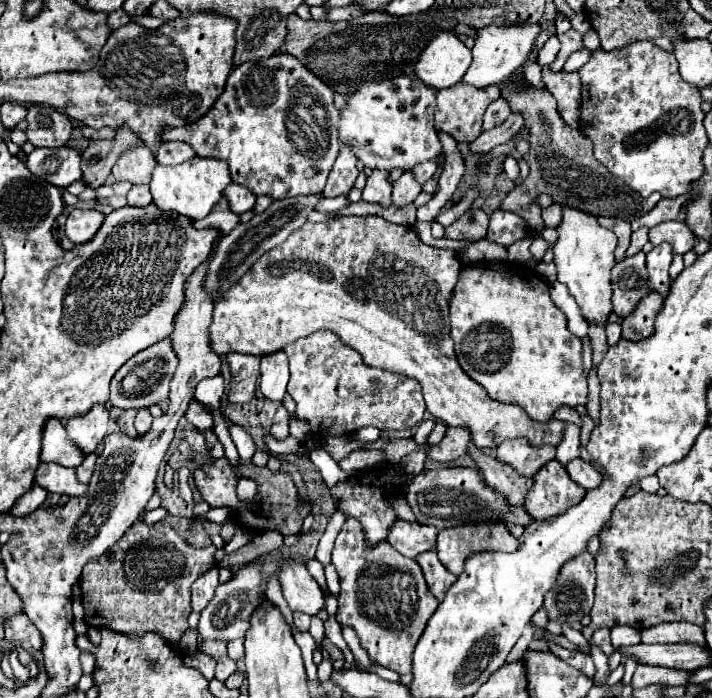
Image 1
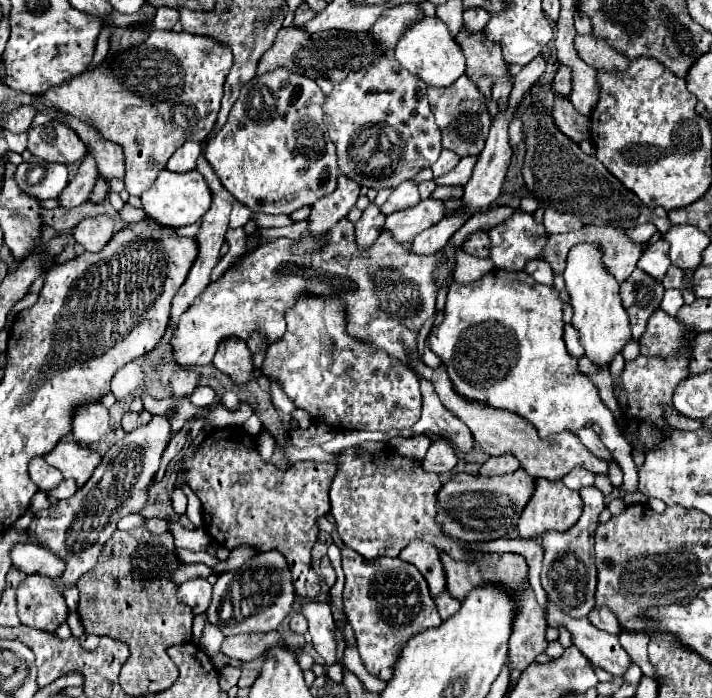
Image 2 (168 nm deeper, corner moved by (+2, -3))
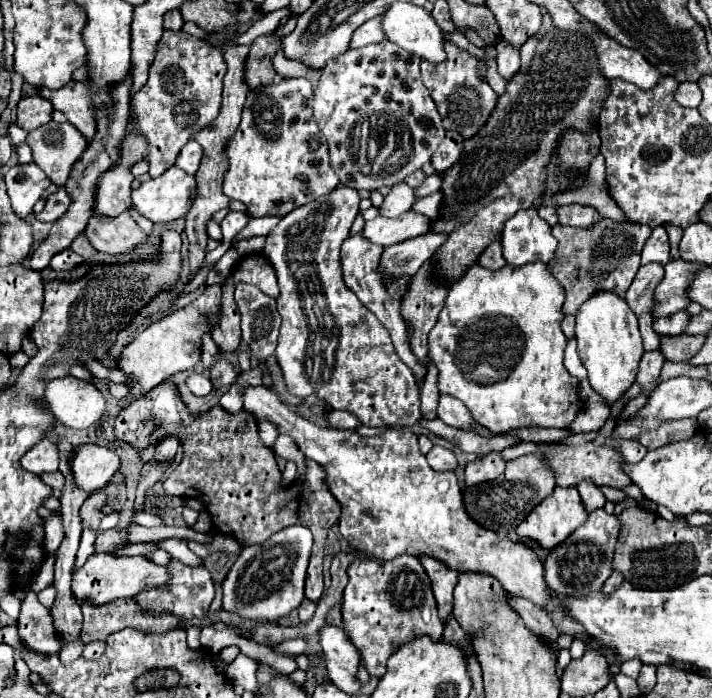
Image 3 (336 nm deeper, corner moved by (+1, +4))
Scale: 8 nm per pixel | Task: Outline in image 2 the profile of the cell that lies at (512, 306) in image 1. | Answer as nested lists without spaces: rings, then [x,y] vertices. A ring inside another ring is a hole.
[[[503,269],[487,273],[471,285],[451,285],[445,319],[429,345],[443,361],[457,393],[525,417],[543,439],[565,429],[577,431],[589,421],[597,423],[603,431],[603,445],[623,469],[619,499],[637,491],[639,477],[629,443],[621,437],[613,413],[599,399],[595,383],[579,371],[577,357],[565,349],[563,305],[553,287],[537,283],[525,271]]]

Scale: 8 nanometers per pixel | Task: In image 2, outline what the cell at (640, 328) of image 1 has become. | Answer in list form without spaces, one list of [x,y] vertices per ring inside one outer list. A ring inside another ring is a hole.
[[[655,309],[647,321],[647,329],[639,339],[641,355],[667,355],[681,349],[681,325],[663,309]]]

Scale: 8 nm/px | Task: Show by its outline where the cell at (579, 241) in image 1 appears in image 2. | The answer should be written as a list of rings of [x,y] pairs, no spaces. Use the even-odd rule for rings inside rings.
[[[595,243],[573,245],[565,261],[563,279],[573,305],[573,325],[581,333],[585,355],[595,365],[609,365],[613,355],[619,353],[627,343],[631,329],[629,317],[619,299],[619,283],[615,281],[615,277],[611,277],[611,273],[607,273],[601,253],[603,251]]]

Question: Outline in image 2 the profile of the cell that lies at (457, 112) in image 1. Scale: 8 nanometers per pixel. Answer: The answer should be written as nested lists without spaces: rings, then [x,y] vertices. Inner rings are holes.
[[[463,75],[449,89],[433,89],[433,87],[429,87],[427,95],[429,95],[431,109],[435,113],[435,121],[437,121],[439,129],[441,129],[443,147],[455,151],[461,157],[479,155],[483,151],[485,139],[489,135],[491,117],[489,117],[489,111],[487,111],[487,99],[477,89],[477,85],[473,81],[469,81],[469,77]]]

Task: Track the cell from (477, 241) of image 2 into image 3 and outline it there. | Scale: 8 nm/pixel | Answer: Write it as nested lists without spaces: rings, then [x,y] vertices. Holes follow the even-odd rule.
[[[499,240],[492,242],[479,256],[477,263],[490,270],[498,270],[506,266],[506,260],[502,256],[501,242]]]

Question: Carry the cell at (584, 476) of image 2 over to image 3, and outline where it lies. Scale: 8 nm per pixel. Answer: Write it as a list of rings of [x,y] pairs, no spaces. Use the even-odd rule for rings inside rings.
[[[582,482],[582,486],[578,486],[578,492],[582,496],[582,504],[584,504],[586,512],[594,512],[594,510],[602,508],[606,502],[602,490],[598,490],[598,486],[590,486],[590,482]]]

